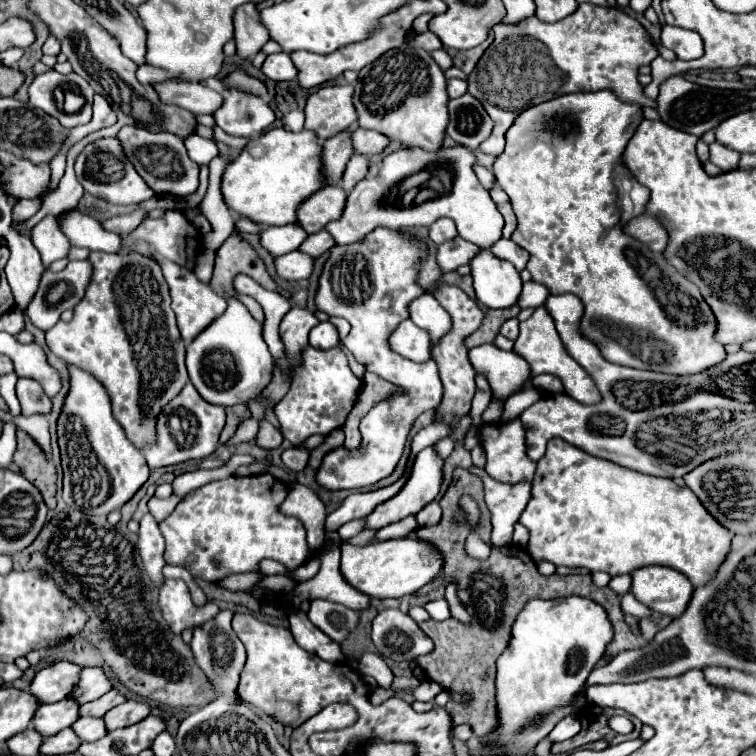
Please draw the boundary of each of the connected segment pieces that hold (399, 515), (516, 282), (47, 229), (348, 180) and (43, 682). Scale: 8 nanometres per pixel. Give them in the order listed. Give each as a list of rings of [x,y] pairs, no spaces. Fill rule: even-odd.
[[[428,446],[428,448],[424,448],[424,450],[416,456],[416,462],[414,462],[414,466],[412,466],[412,474],[410,474],[406,486],[404,486],[394,498],[390,498],[388,502],[380,504],[380,506],[366,518],[368,528],[378,530],[378,528],[384,528],[384,526],[388,526],[388,524],[392,524],[392,522],[398,522],[398,520],[402,520],[402,518],[406,518],[406,516],[410,516],[410,514],[418,514],[426,504],[430,504],[430,502],[438,496],[440,486],[442,486],[442,480],[444,480],[444,458],[434,450],[434,446]]]
[[[480,250],[470,268],[478,302],[488,308],[510,308],[518,302],[522,280],[510,262],[498,260],[490,250]]]
[[[48,214],[40,224],[36,224],[30,232],[34,246],[38,248],[44,266],[48,268],[54,260],[66,258],[70,244],[68,238],[60,232],[60,226],[56,222],[56,216]]]
[[[354,154],[342,176],[342,188],[346,192],[350,192],[368,174],[368,168],[370,168],[370,158],[364,154]]]
[[[56,662],[52,666],[42,668],[30,686],[30,692],[40,698],[42,704],[58,702],[62,698],[68,698],[72,688],[76,686],[76,680],[80,678],[82,666],[74,662]]]

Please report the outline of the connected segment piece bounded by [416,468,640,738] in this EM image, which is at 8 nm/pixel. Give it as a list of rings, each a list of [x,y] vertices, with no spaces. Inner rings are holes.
[[[464,468],[454,470],[452,484],[440,500],[442,520],[438,522],[438,526],[422,526],[422,528],[416,530],[416,536],[420,540],[428,540],[428,542],[436,544],[436,548],[444,554],[444,560],[446,560],[444,574],[456,576],[458,596],[460,596],[462,604],[466,606],[468,614],[472,616],[472,622],[468,626],[464,626],[456,618],[448,618],[444,622],[422,622],[420,628],[434,640],[436,648],[434,648],[434,652],[418,658],[416,664],[420,668],[424,668],[428,678],[438,682],[444,690],[448,690],[448,692],[466,692],[470,696],[470,704],[448,702],[446,710],[452,716],[454,724],[470,724],[474,734],[484,738],[498,728],[496,690],[494,690],[496,688],[494,686],[496,660],[498,660],[500,652],[504,652],[504,648],[508,646],[512,622],[528,600],[532,600],[532,598],[552,600],[552,598],[562,598],[562,596],[570,596],[570,594],[592,598],[594,602],[598,602],[600,606],[606,608],[606,612],[608,612],[608,616],[614,624],[614,640],[606,650],[608,656],[614,656],[614,654],[618,654],[626,648],[640,648],[640,642],[624,620],[624,614],[620,610],[618,594],[612,592],[608,586],[598,588],[592,582],[590,574],[586,574],[586,576],[558,576],[558,574],[542,576],[536,570],[536,562],[530,558],[530,554],[526,550],[524,552],[510,552],[508,548],[492,548],[492,552],[486,560],[468,558],[464,544],[458,544],[458,542],[466,542],[466,536],[472,532],[472,528],[470,526],[452,526],[454,516],[460,516],[458,500],[466,492],[470,492],[470,496],[480,506],[480,526],[478,526],[476,532],[480,534],[480,538],[486,544],[490,544],[492,524],[490,524],[490,512],[484,504],[482,480],[476,474],[472,474]]]

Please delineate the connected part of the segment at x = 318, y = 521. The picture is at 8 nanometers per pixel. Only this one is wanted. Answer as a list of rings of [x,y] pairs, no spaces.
[[[302,484],[290,486],[286,500],[280,504],[280,512],[300,518],[308,532],[310,550],[315,554],[321,552],[325,543],[327,508],[314,490]]]

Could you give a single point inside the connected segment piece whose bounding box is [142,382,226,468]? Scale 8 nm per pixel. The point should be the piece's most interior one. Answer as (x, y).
(189, 427)

